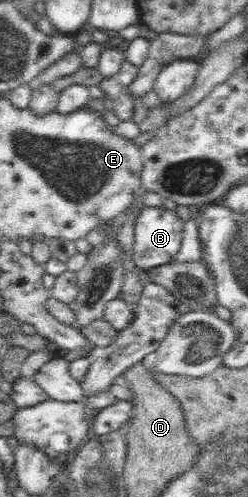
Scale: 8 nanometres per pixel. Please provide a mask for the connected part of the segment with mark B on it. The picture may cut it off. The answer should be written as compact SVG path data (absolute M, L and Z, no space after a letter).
M164 206L143 207L135 219L135 266L144 271L169 264L182 245L184 222Z

